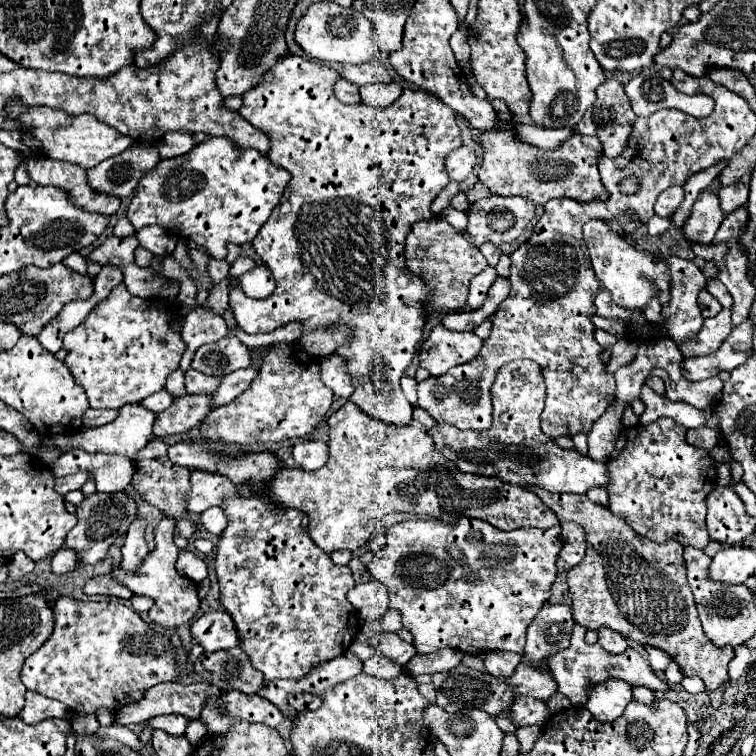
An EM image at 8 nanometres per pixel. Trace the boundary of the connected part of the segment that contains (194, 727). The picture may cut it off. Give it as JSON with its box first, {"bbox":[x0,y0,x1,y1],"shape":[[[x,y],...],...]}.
{"bbox":[186,721,208,747],"shape":[[[190,721],[188,727],[186,727],[186,737],[188,737],[190,745],[196,747],[204,737],[208,737],[208,731],[200,721]]]}

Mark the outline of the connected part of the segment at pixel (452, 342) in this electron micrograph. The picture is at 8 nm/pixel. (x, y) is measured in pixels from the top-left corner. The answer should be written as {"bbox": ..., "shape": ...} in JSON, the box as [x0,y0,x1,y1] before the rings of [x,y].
{"bbox":[420,325,484,377],"shape":[[[436,325],[430,331],[428,339],[420,345],[420,367],[428,369],[430,375],[440,377],[450,367],[472,361],[480,353],[482,345],[484,341],[470,331],[456,333],[448,331],[444,325]]]}

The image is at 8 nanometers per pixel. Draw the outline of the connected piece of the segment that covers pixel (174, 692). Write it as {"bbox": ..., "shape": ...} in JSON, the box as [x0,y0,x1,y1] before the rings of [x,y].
{"bbox":[116,683,220,725],"shape":[[[160,683],[144,694],[136,704],[125,705],[116,712],[116,721],[123,725],[140,723],[152,717],[167,714],[180,714],[188,719],[198,719],[204,705],[204,697],[216,695],[220,689],[206,683]]]}

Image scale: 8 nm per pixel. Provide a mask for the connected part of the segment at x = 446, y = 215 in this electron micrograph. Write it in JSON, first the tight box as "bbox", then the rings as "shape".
{"bbox":[440,207,468,233],"shape":[[[454,207],[444,209],[444,211],[440,213],[440,217],[442,217],[442,219],[446,219],[446,221],[448,221],[452,227],[458,227],[462,233],[466,231],[466,225],[468,225],[468,215],[464,215],[464,213],[456,211]]]}

